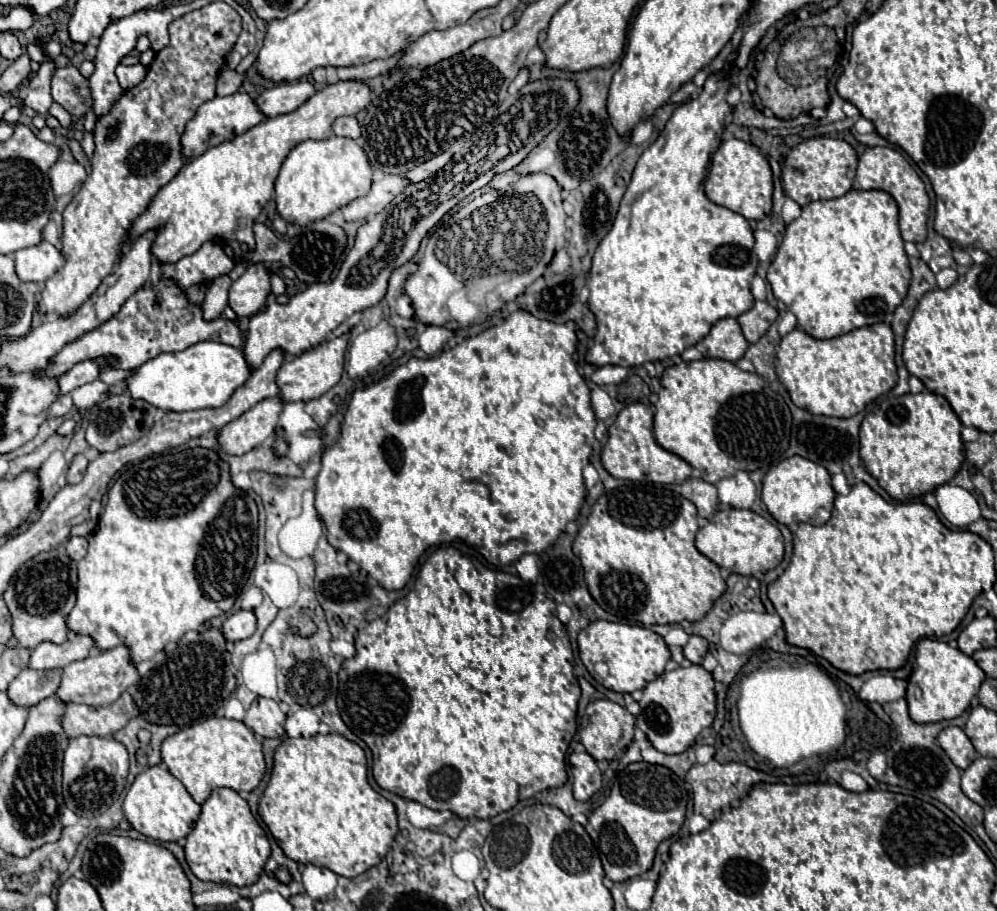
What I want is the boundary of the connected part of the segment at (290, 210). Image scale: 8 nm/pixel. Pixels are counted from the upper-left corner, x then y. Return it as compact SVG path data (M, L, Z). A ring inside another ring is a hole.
M330 136L326 140L300 142L284 160L276 178L276 208L286 222L308 224L322 220L348 202L368 194L372 184L372 164L364 148L352 138Z

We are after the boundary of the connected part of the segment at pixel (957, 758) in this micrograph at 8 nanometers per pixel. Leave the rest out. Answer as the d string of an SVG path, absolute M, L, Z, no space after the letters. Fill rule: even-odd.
M948 726L938 734L938 742L942 746L942 750L948 754L948 758L960 768L968 768L970 762L978 756L972 742L968 740L968 736L964 734L962 728L956 726Z

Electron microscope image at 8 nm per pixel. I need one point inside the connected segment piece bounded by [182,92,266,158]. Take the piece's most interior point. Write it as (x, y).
(218, 120)

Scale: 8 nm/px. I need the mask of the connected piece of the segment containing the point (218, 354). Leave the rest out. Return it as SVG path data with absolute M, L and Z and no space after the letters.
M198 342L182 352L160 354L154 360L144 362L126 378L126 386L132 398L144 400L160 410L190 412L222 406L232 392L242 386L250 376L242 350L222 342Z

